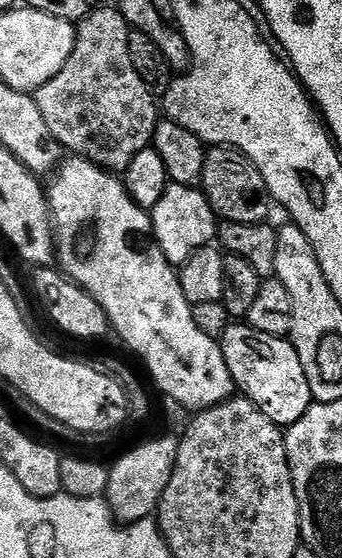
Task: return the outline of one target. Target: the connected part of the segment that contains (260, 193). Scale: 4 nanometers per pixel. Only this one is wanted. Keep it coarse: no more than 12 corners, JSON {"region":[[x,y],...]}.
{"region":[[206,151],[201,190],[220,221],[264,222],[273,201],[249,158]]}

